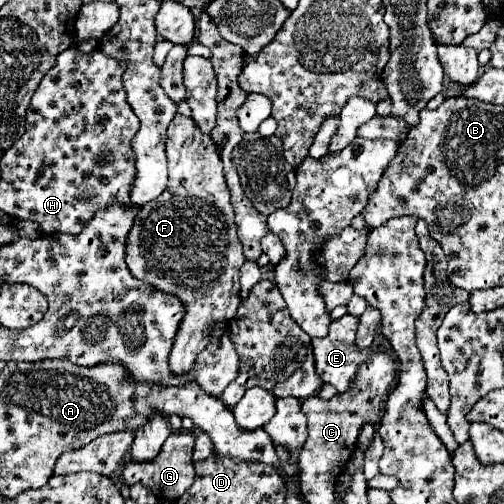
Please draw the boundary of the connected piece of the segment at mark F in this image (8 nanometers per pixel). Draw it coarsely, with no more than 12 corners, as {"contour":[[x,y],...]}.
{"contour":[[190,116],[126,238],[134,278],[186,314],[186,376],[240,304],[246,258],[222,160]]}

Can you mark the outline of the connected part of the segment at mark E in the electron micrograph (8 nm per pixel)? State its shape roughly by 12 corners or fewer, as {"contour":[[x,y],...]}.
{"contour":[[358,318],[330,322],[312,338],[316,374],[346,392],[382,346],[356,346]]}

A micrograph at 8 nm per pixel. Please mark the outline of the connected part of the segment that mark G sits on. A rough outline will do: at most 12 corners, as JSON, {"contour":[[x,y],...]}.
{"contour":[[172,432],[162,454],[122,478],[160,500],[178,500],[194,482],[194,436]]}

